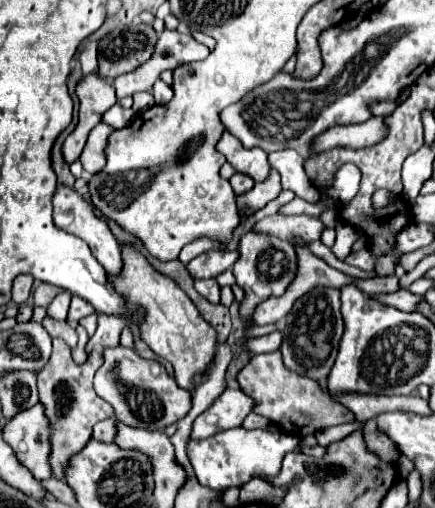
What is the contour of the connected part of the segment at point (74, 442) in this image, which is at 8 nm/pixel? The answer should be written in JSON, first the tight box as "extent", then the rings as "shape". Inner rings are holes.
{"extent":[38,337,114,479],"shape":[[[56,337],[52,357],[48,365],[38,373],[38,395],[50,421],[50,467],[56,479],[64,479],[64,469],[70,457],[85,447],[96,421],[114,415],[114,409],[106,405],[92,389],[92,377],[100,369],[100,365],[102,353],[98,351],[92,351],[84,365],[76,365],[70,355],[70,347],[60,337]]]}

